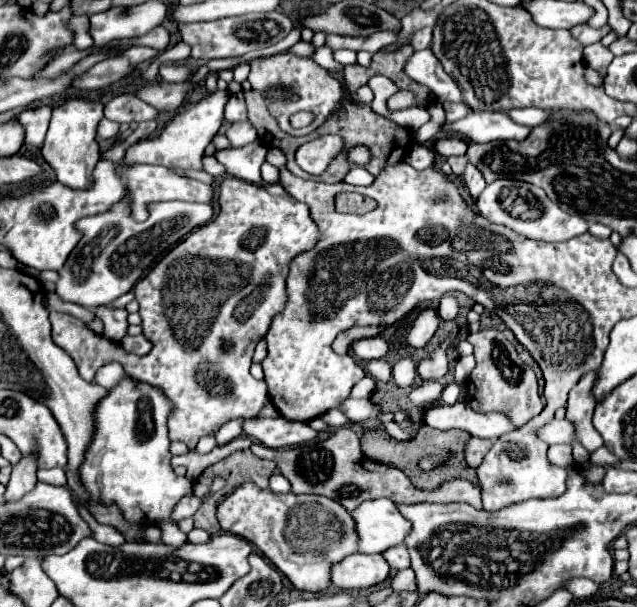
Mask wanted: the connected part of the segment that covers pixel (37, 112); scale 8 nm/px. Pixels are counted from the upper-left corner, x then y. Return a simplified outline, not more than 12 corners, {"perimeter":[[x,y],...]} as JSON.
{"perimeter":[[52,104],[20,113],[25,142],[43,144],[51,120]]}

